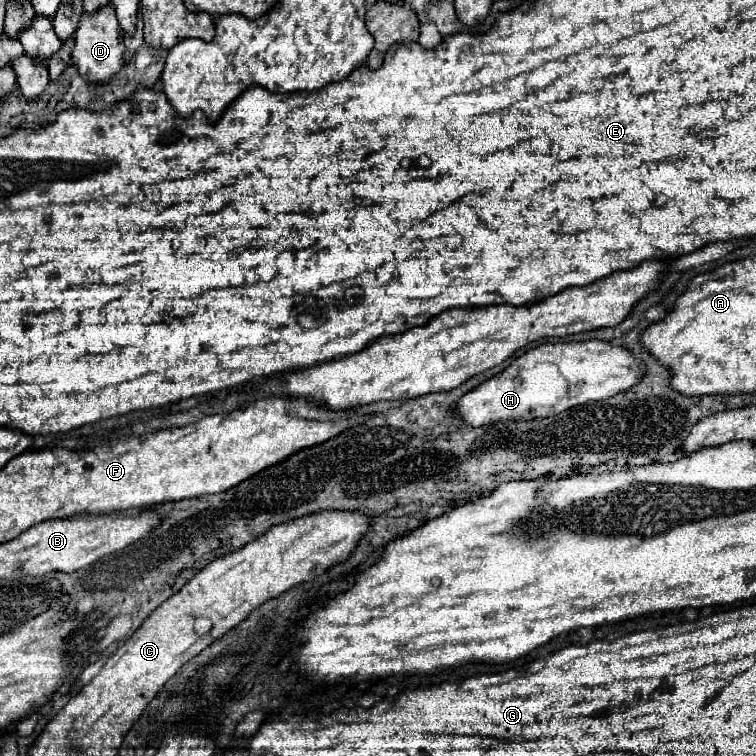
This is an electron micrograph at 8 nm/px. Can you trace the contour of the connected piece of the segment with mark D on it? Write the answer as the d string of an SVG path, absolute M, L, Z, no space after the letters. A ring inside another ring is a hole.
M109 3L107 7L103 7L103 11L99 9L93 15L83 15L79 21L79 27L75 31L75 47L71 53L71 61L73 65L79 69L79 75L91 83L91 85L103 85L109 83L117 71L121 71L123 67L123 55L125 55L125 45L123 45L123 29L119 27L117 15L113 5Z

